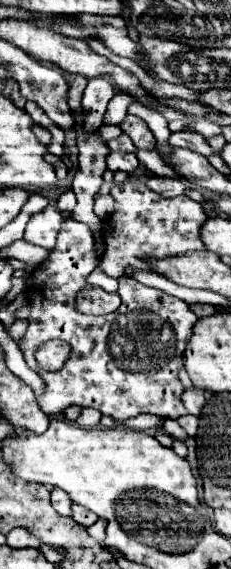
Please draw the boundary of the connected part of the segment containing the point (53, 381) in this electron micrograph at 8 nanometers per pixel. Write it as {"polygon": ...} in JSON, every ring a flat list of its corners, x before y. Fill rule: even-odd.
{"polygon":[[69,218,59,230,57,246,27,278,27,300,31,304,31,314,27,318,29,322,27,332,19,340,19,348,25,356,27,366,33,372,37,372,41,380,45,382,45,394,37,396,41,412,45,412,47,416,57,416,69,406,95,408,101,414,113,416,117,422,125,422,127,418,133,418,143,412,165,416,165,418,181,418,189,414,181,402,181,394,185,388,181,386,177,374,179,374,179,368,183,366,183,352,191,338,191,328,197,316,189,310,187,302,171,294,165,294,163,290,143,286,129,276,119,278,119,296,123,298,123,304,117,312,107,316,85,316,77,312,75,294,87,284,88,276,98,266,100,260,101,255,96,252,93,232,87,228,87,224,79,224,77,220],[53,338,67,340,73,348,73,354,59,372,45,372,37,366,33,352,41,342,47,342]]}

